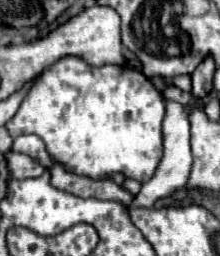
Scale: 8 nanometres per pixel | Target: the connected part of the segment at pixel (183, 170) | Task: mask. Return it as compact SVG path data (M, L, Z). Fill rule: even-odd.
M167 101L165 103L165 119L163 119L163 159L155 171L155 175L141 185L141 191L133 197L131 207L153 207L157 199L163 199L171 195L175 189L183 187L187 183L189 171L191 171L191 149L189 149L189 137L191 137L191 123L187 109L181 103Z

